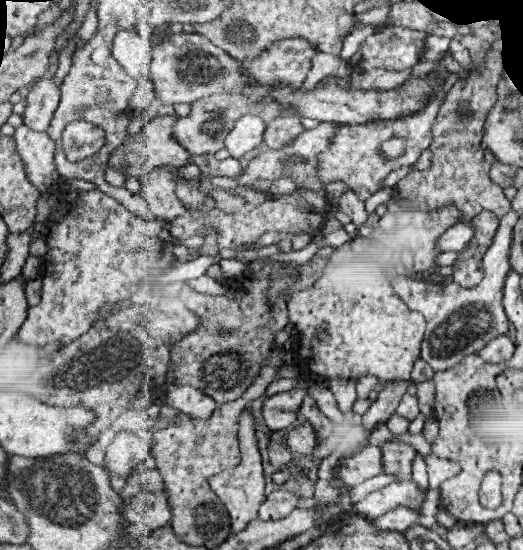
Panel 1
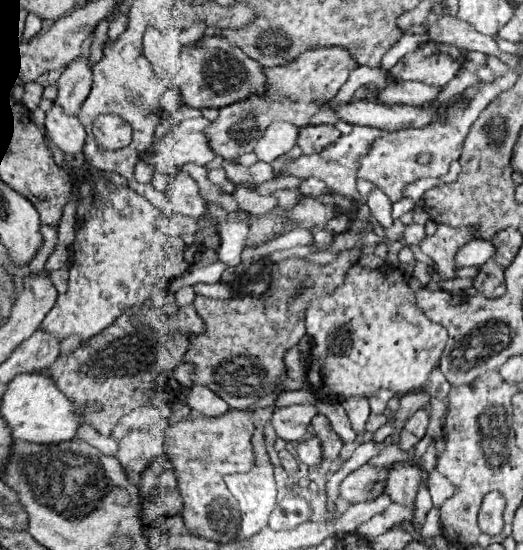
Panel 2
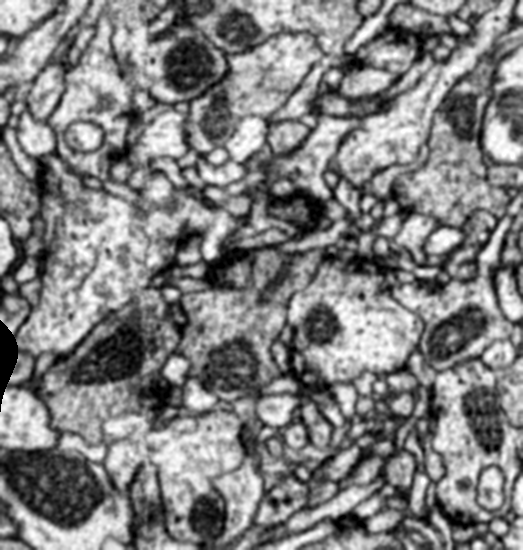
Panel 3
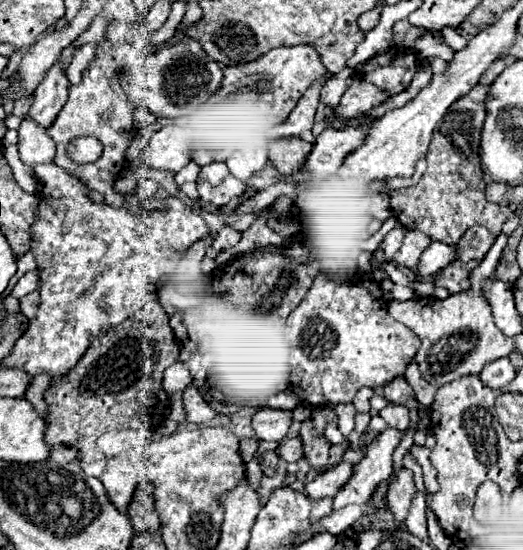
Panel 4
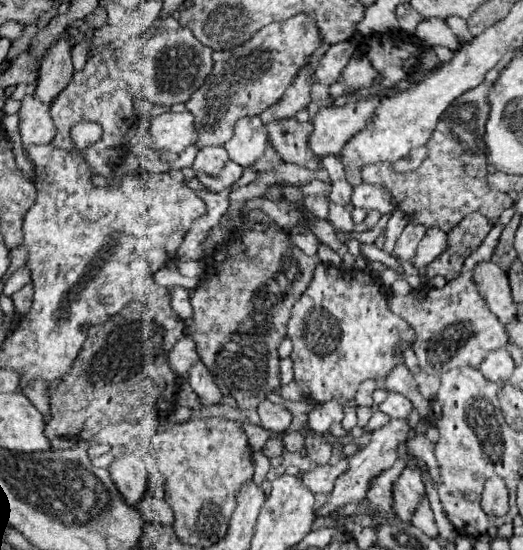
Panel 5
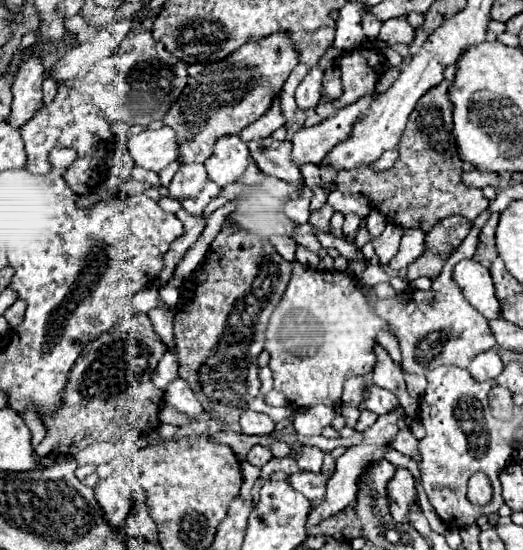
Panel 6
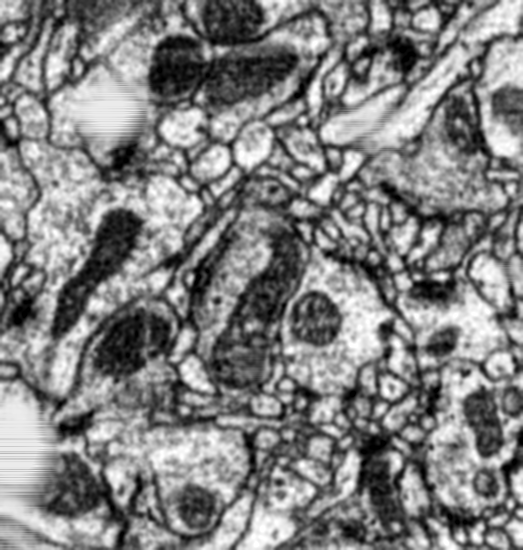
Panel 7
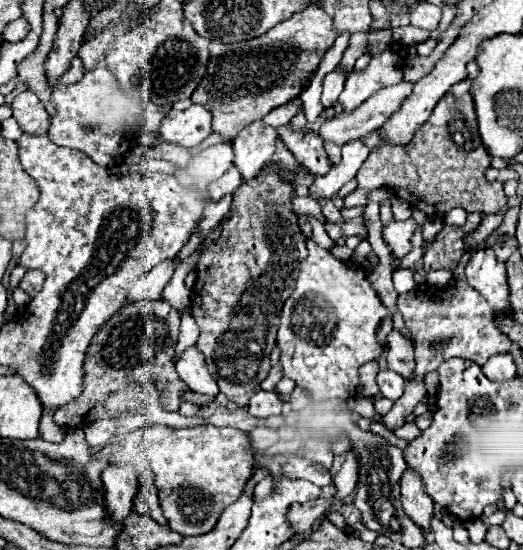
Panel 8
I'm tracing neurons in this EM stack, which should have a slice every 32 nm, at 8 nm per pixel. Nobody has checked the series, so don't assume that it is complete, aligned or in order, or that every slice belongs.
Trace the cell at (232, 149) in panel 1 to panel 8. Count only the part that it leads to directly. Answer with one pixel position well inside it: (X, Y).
(254, 146)

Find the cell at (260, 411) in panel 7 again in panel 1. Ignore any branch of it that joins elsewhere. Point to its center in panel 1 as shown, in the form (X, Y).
(280, 411)

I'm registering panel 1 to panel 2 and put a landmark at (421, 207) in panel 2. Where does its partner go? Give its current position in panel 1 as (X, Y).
(393, 198)

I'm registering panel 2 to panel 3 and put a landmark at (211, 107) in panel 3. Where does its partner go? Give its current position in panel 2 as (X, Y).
(241, 114)

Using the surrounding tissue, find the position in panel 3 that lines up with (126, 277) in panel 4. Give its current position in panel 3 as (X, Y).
(127, 262)

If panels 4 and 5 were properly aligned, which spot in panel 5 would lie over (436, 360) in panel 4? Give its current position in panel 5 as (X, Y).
(436, 351)

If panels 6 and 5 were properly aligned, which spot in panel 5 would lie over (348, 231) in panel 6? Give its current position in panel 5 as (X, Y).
(368, 229)

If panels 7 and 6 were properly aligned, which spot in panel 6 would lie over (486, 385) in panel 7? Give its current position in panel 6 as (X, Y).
(473, 389)

